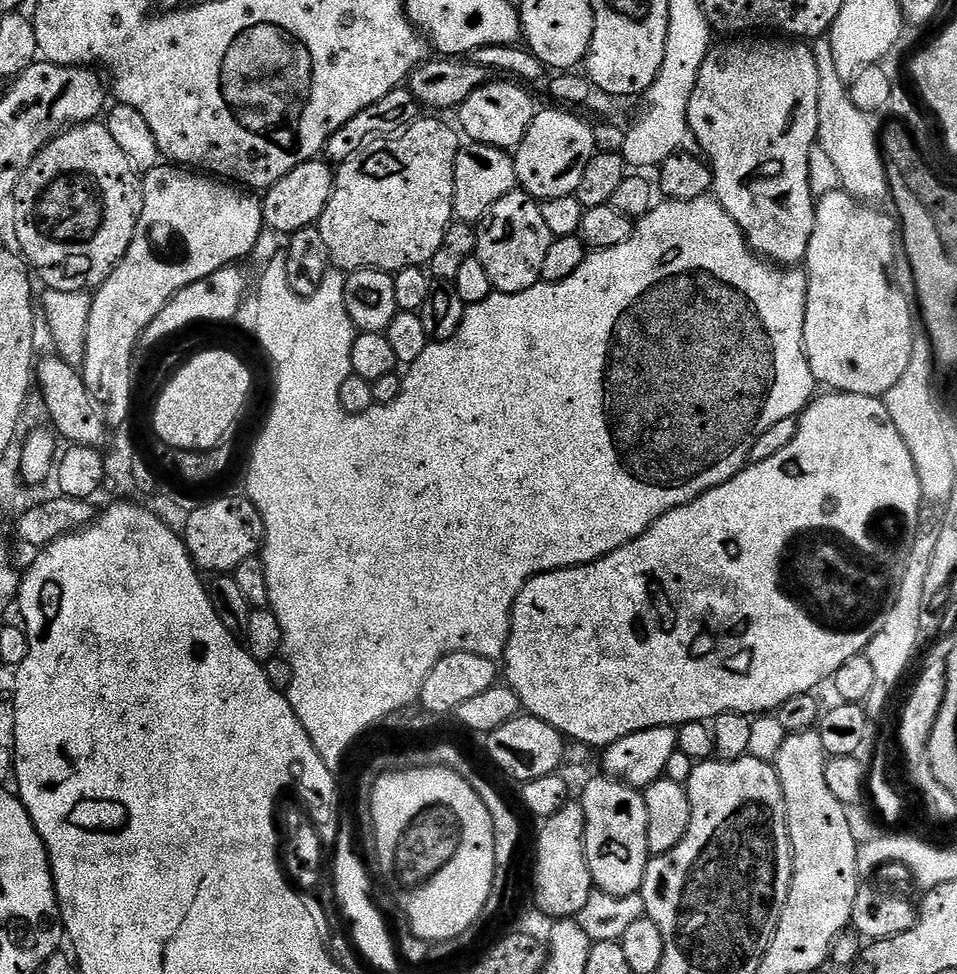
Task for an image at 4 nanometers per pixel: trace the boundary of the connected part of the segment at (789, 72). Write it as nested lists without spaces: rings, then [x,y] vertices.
[[[756,40],[753,44],[720,44],[711,49],[702,62],[702,70],[698,70],[698,78],[694,82],[694,94],[690,94],[690,110],[688,111],[688,130],[691,139],[696,139],[699,151],[706,157],[712,170],[712,192],[714,199],[730,214],[730,218],[740,228],[744,242],[761,258],[767,258],[776,266],[796,266],[801,263],[808,249],[810,234],[814,230],[816,217],[816,200],[813,197],[808,181],[807,159],[812,147],[818,144],[818,66],[811,47],[804,42],[784,42],[788,44],[763,44]]]

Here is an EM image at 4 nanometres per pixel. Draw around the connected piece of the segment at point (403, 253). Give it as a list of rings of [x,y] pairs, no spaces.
[[[417,118],[407,128],[391,138],[373,139],[371,142],[365,144],[361,152],[354,154],[335,169],[336,185],[332,187],[332,197],[318,225],[322,234],[322,242],[328,251],[328,259],[335,267],[341,270],[377,268],[380,272],[391,272],[395,274],[401,272],[403,268],[418,268],[432,261],[434,250],[438,250],[438,246],[442,246],[442,238],[446,234],[448,225],[453,223],[454,220],[454,213],[452,211],[454,166],[456,165],[456,153],[462,147],[462,140],[458,135],[457,129],[453,125],[452,128],[448,124],[443,124],[440,120],[423,120],[423,118]]]

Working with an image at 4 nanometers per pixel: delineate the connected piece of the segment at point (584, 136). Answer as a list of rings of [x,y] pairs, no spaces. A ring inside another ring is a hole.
[[[551,107],[545,112],[544,109],[537,111],[522,142],[514,149],[517,185],[541,202],[550,198],[575,196],[582,173],[585,172],[590,158],[597,153],[592,124],[579,120],[572,113],[575,111]]]

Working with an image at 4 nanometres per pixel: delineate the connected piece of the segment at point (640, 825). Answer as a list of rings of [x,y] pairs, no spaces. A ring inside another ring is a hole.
[[[600,774],[590,780],[578,803],[584,811],[584,853],[593,885],[606,895],[639,893],[650,859],[643,791]]]

